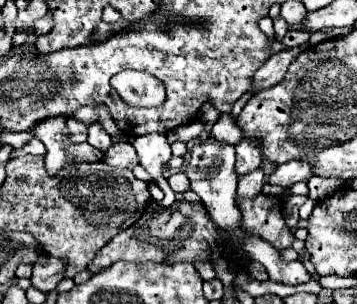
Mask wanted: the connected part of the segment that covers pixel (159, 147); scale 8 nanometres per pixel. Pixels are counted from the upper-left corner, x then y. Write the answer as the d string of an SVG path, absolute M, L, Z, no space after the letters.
M148 133L142 137L132 137L132 145L138 153L140 165L152 175L152 179L164 192L164 198L159 202L160 207L170 207L175 201L175 193L166 177L162 175L162 165L172 157L168 137L160 135L160 133Z

